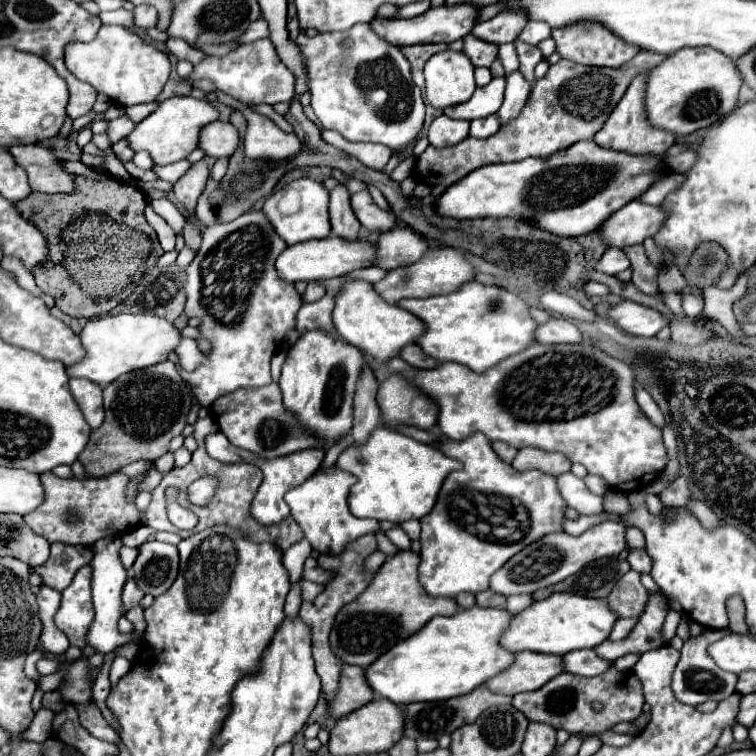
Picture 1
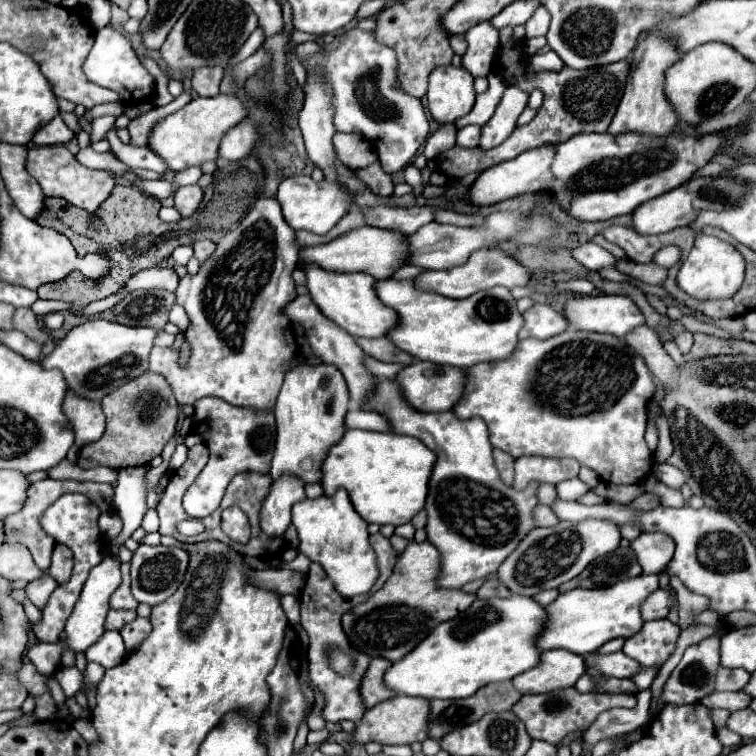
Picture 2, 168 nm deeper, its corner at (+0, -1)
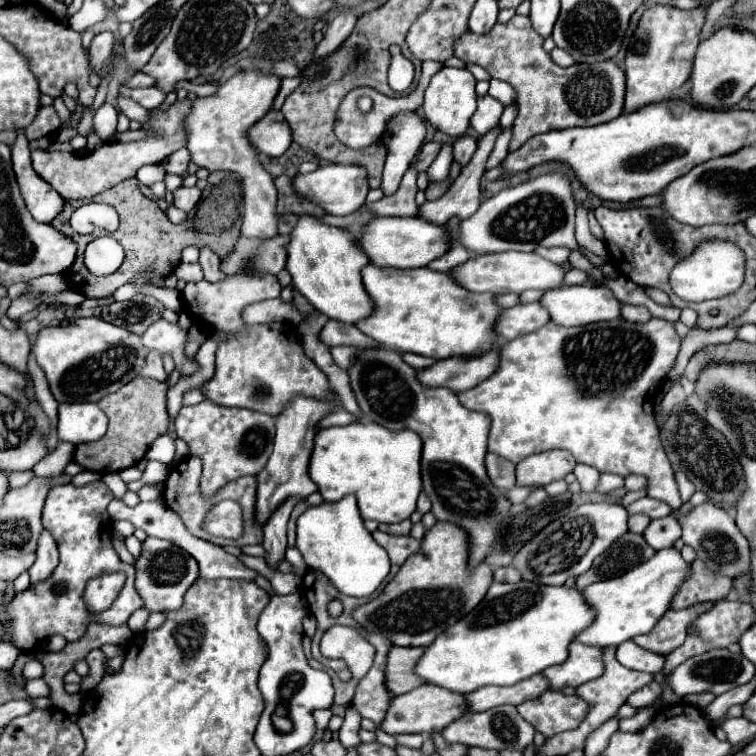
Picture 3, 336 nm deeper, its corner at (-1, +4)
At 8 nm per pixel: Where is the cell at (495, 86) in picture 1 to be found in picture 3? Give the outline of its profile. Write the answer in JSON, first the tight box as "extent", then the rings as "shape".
{"extent":[471,95,503,135],"shape":[[[483,95],[477,99],[477,111],[471,117],[471,127],[477,131],[477,135],[485,135],[491,129],[499,125],[499,119],[503,115],[503,105],[493,99],[491,95]]]}

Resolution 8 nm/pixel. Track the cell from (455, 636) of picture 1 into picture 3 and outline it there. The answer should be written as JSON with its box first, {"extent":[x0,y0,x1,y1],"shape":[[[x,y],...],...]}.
{"extent":[415,583,595,693],"shape":[[[493,583],[485,599],[465,619],[443,631],[419,659],[415,673],[433,683],[457,693],[471,693],[483,685],[513,685],[531,675],[541,673],[551,665],[559,665],[569,655],[569,643],[587,629],[595,619],[595,609],[587,605],[581,591],[573,587],[545,587],[539,583]]]}

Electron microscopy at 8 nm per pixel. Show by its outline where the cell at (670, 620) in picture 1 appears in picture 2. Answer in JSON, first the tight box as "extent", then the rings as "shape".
{"extent":[536,576,658,654],"shape":[[[636,576],[630,580],[624,580],[620,584],[614,584],[612,588],[600,588],[600,590],[570,590],[564,594],[558,594],[558,598],[548,604],[546,610],[546,624],[544,632],[540,632],[536,646],[540,650],[552,650],[552,648],[564,648],[576,654],[588,654],[598,650],[604,642],[612,638],[630,638],[638,632],[640,618],[638,618],[638,602],[642,602],[648,594],[652,594],[658,588],[658,576]]]}

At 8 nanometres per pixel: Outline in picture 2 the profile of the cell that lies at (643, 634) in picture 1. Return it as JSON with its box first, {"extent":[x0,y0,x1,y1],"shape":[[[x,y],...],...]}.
{"extent":[622,618,680,664],"shape":[[[666,618],[644,622],[640,632],[636,632],[636,636],[630,636],[624,642],[622,652],[640,664],[664,664],[676,648],[678,634],[680,628]]]}

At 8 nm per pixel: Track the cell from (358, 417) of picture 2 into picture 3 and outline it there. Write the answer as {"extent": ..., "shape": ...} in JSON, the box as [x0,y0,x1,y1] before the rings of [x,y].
{"extent":[317,409,355,429],"shape":[[[337,409],[335,413],[329,413],[327,417],[323,417],[319,423],[317,423],[317,429],[323,429],[323,427],[331,427],[331,425],[347,425],[347,423],[353,423],[355,417],[349,415],[347,411],[343,409]]]}

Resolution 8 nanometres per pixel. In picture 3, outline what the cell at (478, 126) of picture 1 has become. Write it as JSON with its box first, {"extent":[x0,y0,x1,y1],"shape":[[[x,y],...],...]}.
{"extent":[453,135,477,167],"shape":[[[463,135],[463,137],[459,137],[459,139],[453,143],[453,157],[455,157],[455,161],[457,161],[461,167],[465,167],[465,165],[469,163],[469,159],[473,157],[475,149],[477,149],[475,139],[469,137],[469,135]]]}

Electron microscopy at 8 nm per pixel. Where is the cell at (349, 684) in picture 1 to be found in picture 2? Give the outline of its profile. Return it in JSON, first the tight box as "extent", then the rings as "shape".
{"extent":[360,658,394,708],"shape":[[[374,658],[372,664],[368,666],[368,672],[364,674],[364,680],[360,684],[360,696],[362,696],[366,708],[372,708],[378,702],[394,696],[394,692],[384,688],[384,682],[382,682],[382,676],[388,666],[390,666],[390,662],[384,658]]]}

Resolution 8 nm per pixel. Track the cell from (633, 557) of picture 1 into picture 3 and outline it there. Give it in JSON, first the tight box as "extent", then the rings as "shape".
{"extent":[643,515,681,551],"shape":[[[667,515],[663,519],[653,519],[643,535],[647,543],[659,551],[665,547],[673,547],[673,543],[681,537],[681,525],[677,523],[677,519],[673,519],[673,515]]]}

